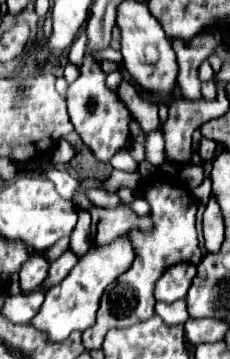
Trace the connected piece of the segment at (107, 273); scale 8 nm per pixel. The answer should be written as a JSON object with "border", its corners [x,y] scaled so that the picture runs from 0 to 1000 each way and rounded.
{"border":[[[513,660],[478,682],[391,688],[391,699],[313,744],[304,766],[200,816],[174,866],[139,883],[130,905],[183,922],[217,955],[278,950],[313,922],[365,922],[417,894],[417,866],[452,805],[583,727],[583,688],[565,688],[557,660]]]}

